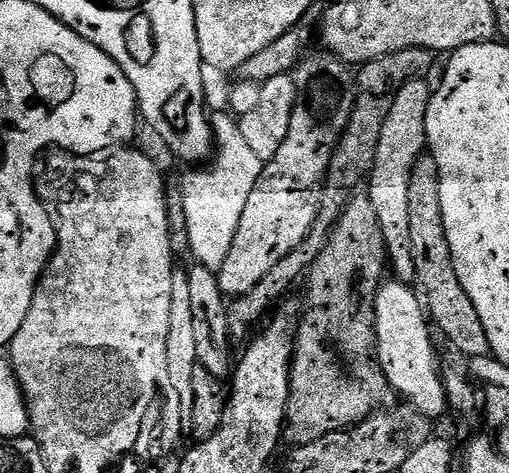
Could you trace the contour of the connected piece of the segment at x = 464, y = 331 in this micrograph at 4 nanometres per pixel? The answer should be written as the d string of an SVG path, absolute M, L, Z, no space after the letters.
M430 154L417 156L410 174L410 246L416 271L414 284L422 297L431 323L444 331L445 338L464 358L489 355L490 349L486 329L482 327L482 318L478 318L478 310L474 310L470 294L462 290L462 282L458 282L458 270L454 270L450 242L446 242L446 226L442 222L438 162L434 162Z

